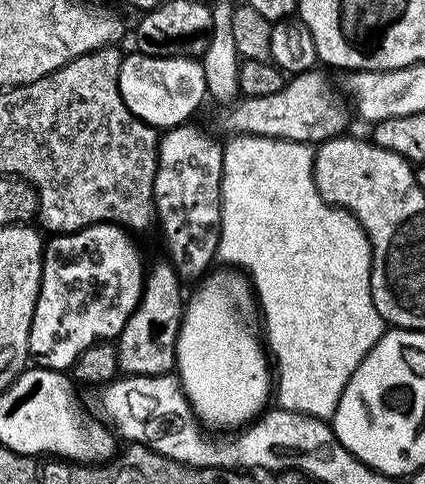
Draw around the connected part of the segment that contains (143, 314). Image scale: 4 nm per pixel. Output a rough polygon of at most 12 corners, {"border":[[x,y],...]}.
{"border":[[171,262],[147,268],[115,340],[124,375],[170,375],[186,291]]}

